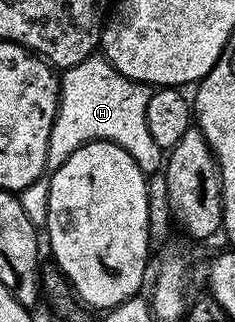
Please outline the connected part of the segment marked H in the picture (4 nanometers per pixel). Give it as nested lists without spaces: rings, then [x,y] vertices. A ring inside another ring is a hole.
[[[92,56],[73,68],[62,71],[59,83],[59,107],[53,120],[51,139],[47,149],[47,170],[56,170],[67,155],[83,142],[116,142],[133,160],[137,160],[143,173],[150,176],[165,162],[165,151],[153,144],[145,124],[145,105],[139,102],[140,83],[119,74],[102,56]]]

